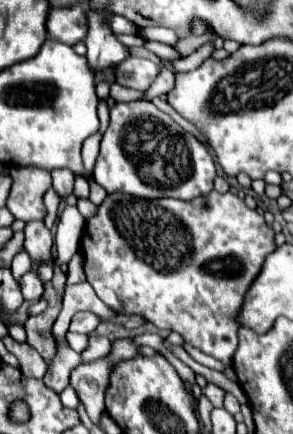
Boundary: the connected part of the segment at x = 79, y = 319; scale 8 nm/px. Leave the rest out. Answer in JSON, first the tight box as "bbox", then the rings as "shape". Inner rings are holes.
{"bbox":[69,311,99,333],"shape":[[[81,311],[81,313],[75,313],[69,331],[75,331],[75,333],[93,333],[97,325],[99,325],[99,317],[97,315],[93,315],[89,311]]]}

